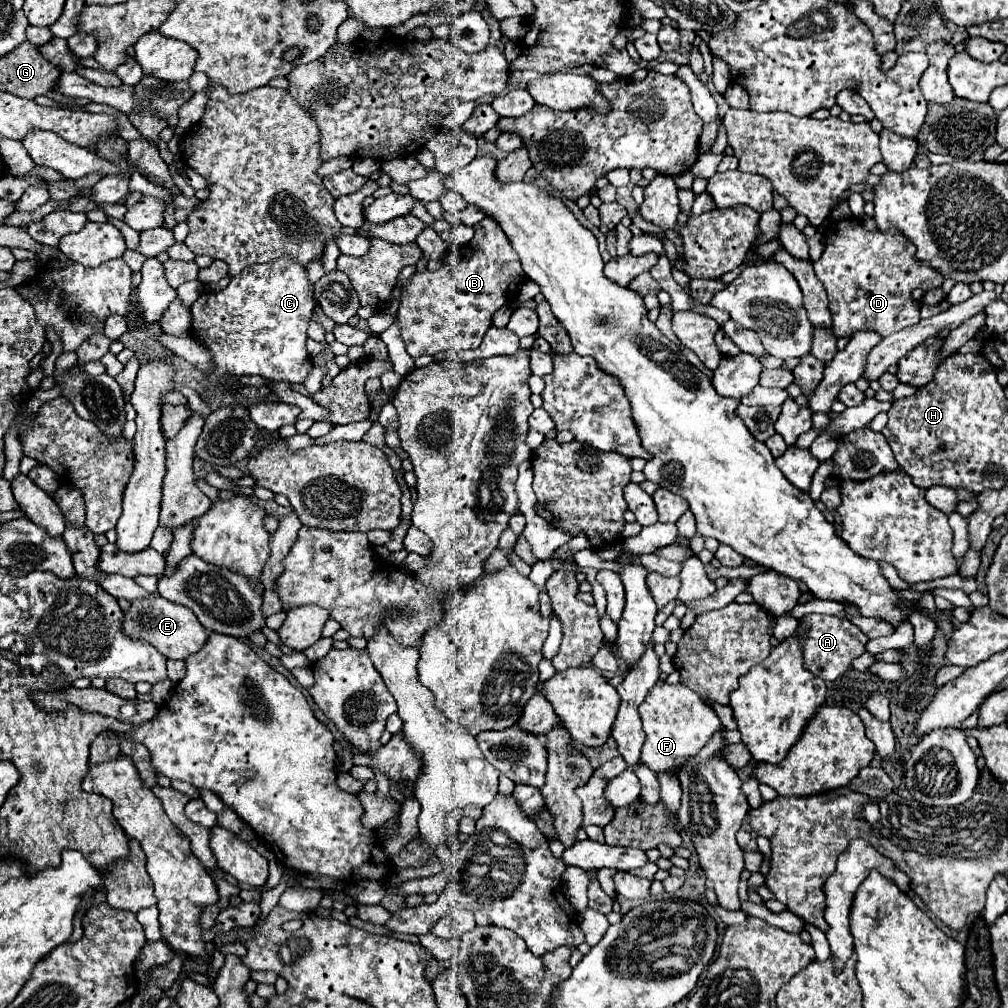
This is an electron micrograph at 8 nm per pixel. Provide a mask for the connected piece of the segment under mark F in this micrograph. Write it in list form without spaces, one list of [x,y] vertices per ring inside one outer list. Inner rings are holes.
[[[684,683],[676,685],[656,685],[648,691],[646,699],[638,707],[642,729],[646,733],[646,741],[642,747],[642,763],[652,771],[668,771],[678,769],[688,759],[696,757],[698,751],[710,741],[710,737],[722,727],[718,715],[704,699],[688,689]]]

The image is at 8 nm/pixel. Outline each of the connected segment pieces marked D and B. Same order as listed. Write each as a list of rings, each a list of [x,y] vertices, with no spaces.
[[[848,217],[840,221],[830,221],[824,231],[824,253],[818,261],[814,261],[814,273],[824,283],[828,301],[830,301],[830,313],[832,313],[832,333],[834,337],[854,337],[860,331],[874,331],[882,337],[900,331],[902,327],[916,325],[920,321],[920,305],[910,297],[916,287],[922,287],[924,291],[936,289],[944,283],[944,277],[940,271],[932,269],[928,263],[918,261],[914,257],[914,245],[898,231],[896,227],[888,231],[868,231],[860,219]]]
[[[484,217],[474,231],[476,235],[470,243],[458,245],[448,253],[440,271],[424,271],[410,277],[410,285],[398,309],[398,321],[402,325],[406,351],[412,359],[448,349],[478,349],[484,333],[492,325],[494,311],[512,301],[518,285],[526,279],[516,251],[494,219]]]

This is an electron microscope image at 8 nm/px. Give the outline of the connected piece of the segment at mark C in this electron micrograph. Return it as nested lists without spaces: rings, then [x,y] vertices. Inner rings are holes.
[[[290,255],[246,267],[226,289],[202,293],[192,305],[192,329],[210,349],[216,363],[216,385],[234,387],[226,375],[260,375],[270,381],[304,383],[312,369],[306,351],[306,329],[314,311],[306,267]]]

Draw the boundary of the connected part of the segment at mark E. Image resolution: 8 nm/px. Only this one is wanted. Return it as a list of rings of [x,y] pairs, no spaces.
[[[160,595],[130,601],[130,609],[124,611],[124,615],[122,615],[122,631],[130,639],[150,643],[166,659],[186,659],[186,657],[190,657],[192,653],[202,649],[202,645],[206,643],[206,639],[212,633],[212,631],[206,631],[198,623],[196,615],[188,607],[182,607],[174,601],[160,597]]]

